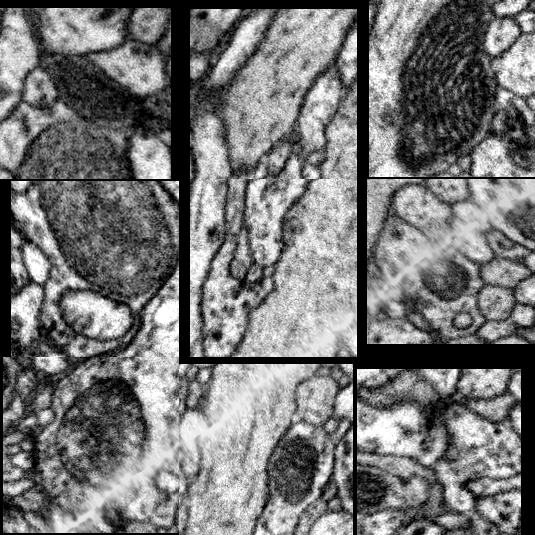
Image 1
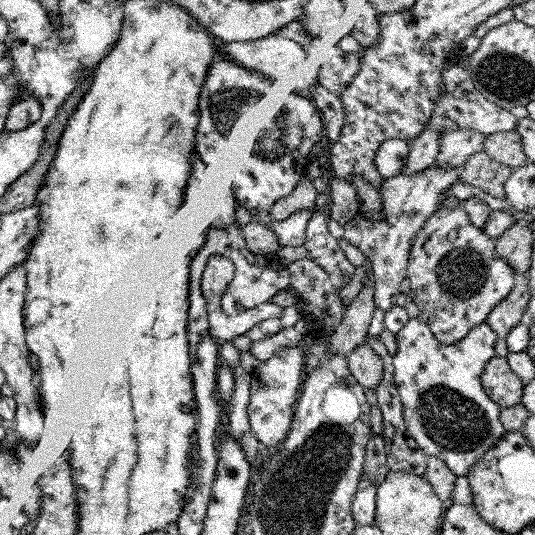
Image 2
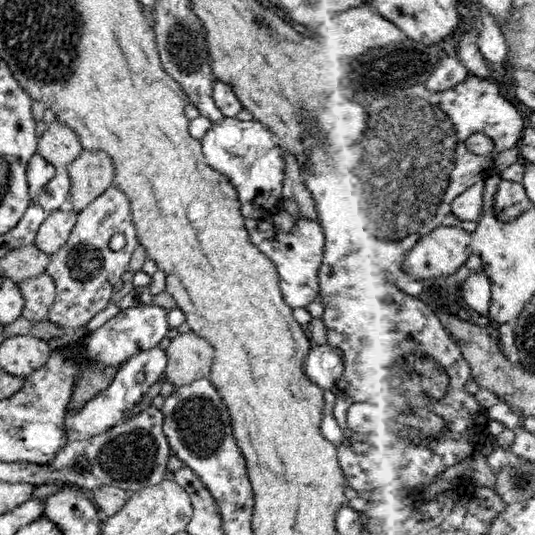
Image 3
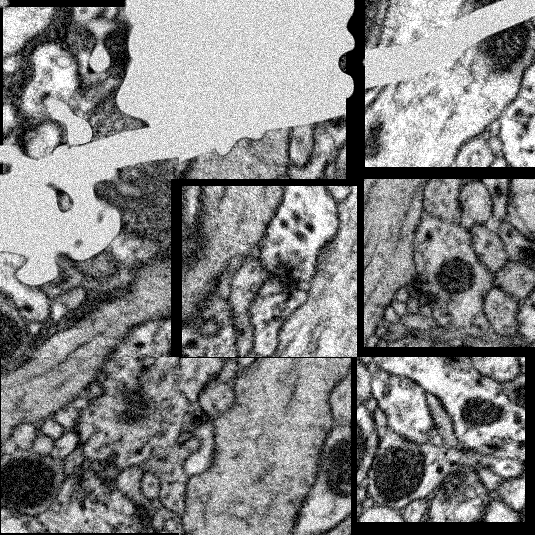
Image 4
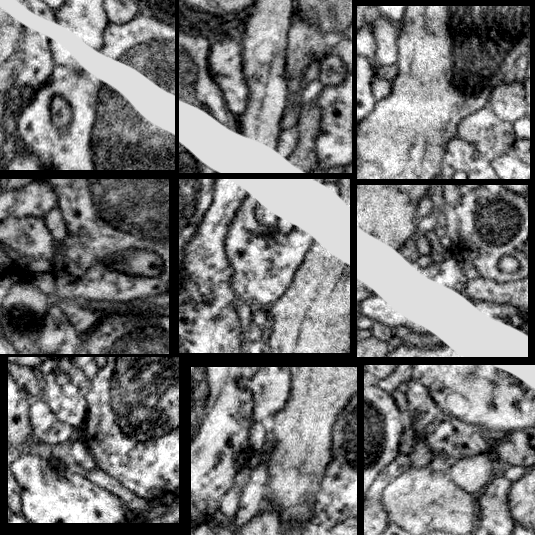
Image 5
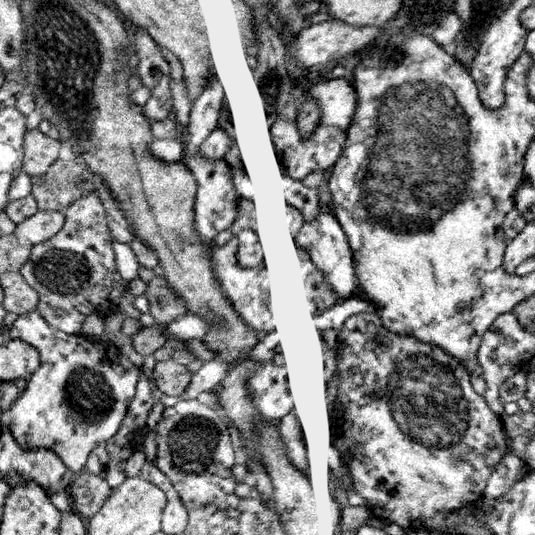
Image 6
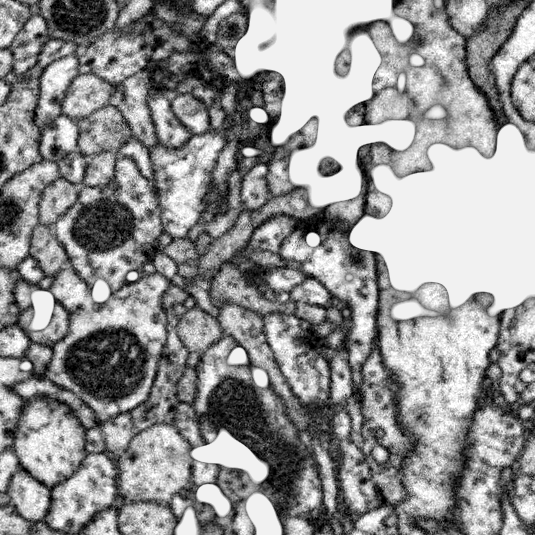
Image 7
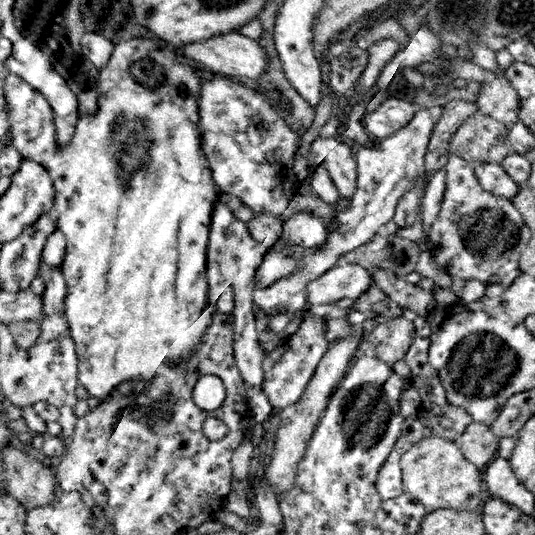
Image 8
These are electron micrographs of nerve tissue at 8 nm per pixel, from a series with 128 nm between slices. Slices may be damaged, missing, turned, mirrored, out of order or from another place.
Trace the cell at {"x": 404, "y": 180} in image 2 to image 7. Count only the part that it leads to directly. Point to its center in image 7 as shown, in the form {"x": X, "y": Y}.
{"x": 182, "y": 177}

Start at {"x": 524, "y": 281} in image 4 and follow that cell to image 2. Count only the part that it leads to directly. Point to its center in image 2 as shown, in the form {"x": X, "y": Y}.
{"x": 516, "y": 243}

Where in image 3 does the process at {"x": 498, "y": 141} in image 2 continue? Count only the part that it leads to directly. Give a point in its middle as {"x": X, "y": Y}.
{"x": 60, "y": 146}

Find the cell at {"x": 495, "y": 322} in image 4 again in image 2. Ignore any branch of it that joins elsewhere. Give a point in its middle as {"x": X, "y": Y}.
{"x": 512, "y": 310}

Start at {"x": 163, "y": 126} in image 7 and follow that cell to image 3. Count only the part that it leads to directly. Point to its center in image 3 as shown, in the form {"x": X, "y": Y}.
{"x": 297, "y": 255}

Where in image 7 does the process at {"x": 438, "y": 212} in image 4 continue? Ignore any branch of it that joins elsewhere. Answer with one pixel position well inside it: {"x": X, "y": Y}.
{"x": 105, "y": 130}

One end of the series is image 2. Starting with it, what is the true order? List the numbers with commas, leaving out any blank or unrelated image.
2, 7, 8, 6, 5, 1, 3, 4

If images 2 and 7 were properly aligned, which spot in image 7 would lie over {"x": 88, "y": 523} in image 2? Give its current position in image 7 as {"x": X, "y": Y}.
{"x": 464, "y": 503}

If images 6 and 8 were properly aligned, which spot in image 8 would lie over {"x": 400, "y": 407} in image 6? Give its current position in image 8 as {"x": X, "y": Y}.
{"x": 185, "y": 404}

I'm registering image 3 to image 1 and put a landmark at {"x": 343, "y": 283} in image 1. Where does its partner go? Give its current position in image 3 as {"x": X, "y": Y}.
{"x": 168, "y": 236}

